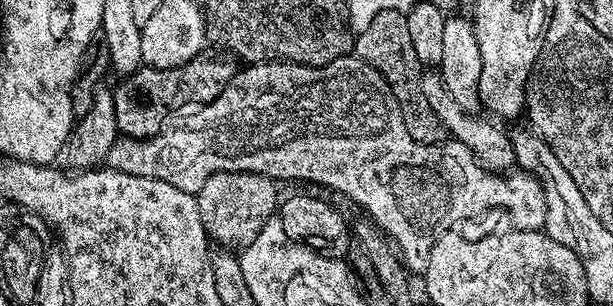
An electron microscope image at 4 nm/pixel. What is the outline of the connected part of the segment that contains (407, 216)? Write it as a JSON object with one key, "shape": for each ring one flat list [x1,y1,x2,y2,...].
{"shape":[[355,55,339,57,334,59,334,63,329,65,294,65,290,61,265,61,263,63,249,64,237,72,232,82,212,102,208,105,193,108,191,111,185,112,184,115,185,117,177,125,169,124,167,127,153,133,150,137,137,139,131,135,121,136,114,143,114,147,110,147,106,158,107,168,117,169,126,175,142,175,146,179,162,179,162,183,170,183,170,187,178,187,178,191,186,191,193,195,199,191,202,183,206,183,206,179,210,179,212,173,221,173,222,171,264,173,280,183,283,183,283,181,321,181,322,184,329,185,332,189,337,189,342,196,349,197,352,201,357,201,369,213,365,214,391,238,405,266,416,275,423,274,430,259,430,251,438,238,444,236,453,227,456,227,459,221,468,221,471,217,476,217,479,213,486,212,487,209,505,209,512,216,513,222,511,224,518,229,540,231,544,227,546,195,537,177,523,171,512,171,516,173,509,172,507,176,491,172,485,169,476,160,476,156,462,143,451,139,445,141,442,145,423,145,414,139,410,139,410,131,406,131,406,123,402,119,400,105,396,102,396,97,392,94,392,89,386,83,386,79,378,70,364,64]]}

